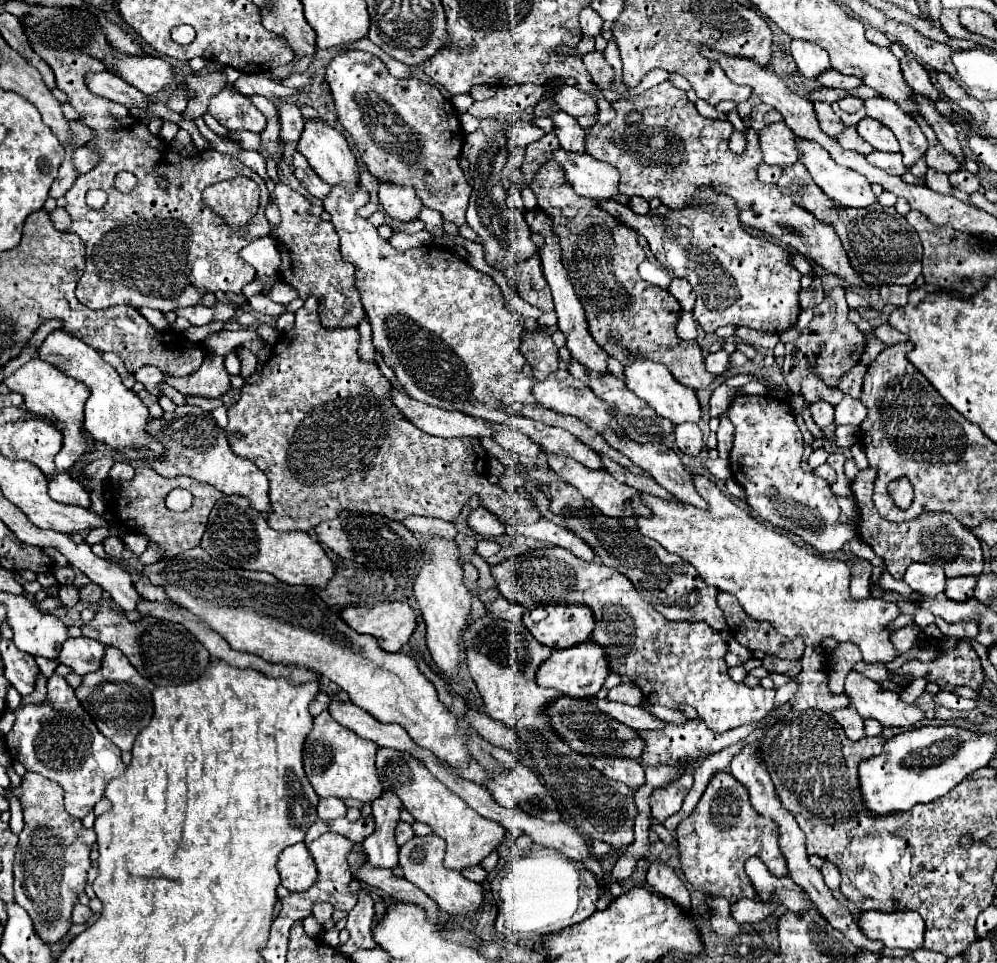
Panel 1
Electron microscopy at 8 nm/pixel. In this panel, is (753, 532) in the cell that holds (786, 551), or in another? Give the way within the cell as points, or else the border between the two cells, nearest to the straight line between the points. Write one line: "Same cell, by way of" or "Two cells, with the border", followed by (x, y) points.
Same cell, by way of (768, 548)

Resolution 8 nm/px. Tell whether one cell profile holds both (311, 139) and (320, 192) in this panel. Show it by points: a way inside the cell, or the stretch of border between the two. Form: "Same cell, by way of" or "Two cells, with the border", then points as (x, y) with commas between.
Two cells, with the border (297, 152), (300, 152), (306, 158), (306, 161), (318, 174), (318, 177), (333, 188)

